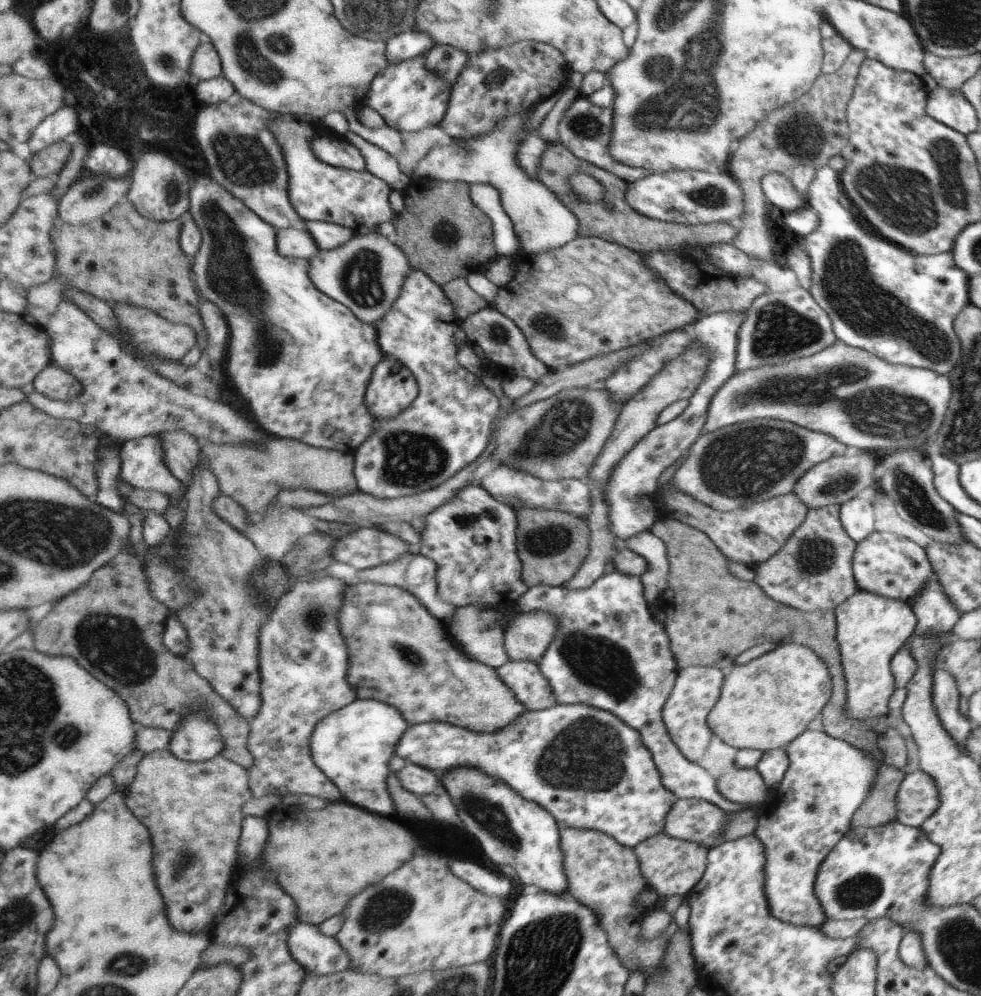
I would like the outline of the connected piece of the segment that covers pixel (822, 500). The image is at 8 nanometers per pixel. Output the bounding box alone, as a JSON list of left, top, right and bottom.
[793,451,880,508]

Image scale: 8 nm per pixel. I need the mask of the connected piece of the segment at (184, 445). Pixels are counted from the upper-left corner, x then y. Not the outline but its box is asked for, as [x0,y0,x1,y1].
[164,432,202,484]

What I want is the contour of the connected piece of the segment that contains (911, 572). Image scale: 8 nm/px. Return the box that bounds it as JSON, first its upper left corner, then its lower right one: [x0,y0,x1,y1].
[853,531,933,604]

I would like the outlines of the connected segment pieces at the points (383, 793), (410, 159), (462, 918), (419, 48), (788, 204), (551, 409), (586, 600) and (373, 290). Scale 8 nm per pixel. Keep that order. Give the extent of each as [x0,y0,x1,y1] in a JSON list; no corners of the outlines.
[[313,700,409,814],[397,127,452,180],[337,856,508,978],[387,29,435,64],[761,173,808,213],[481,369,622,481],[515,567,758,813],[310,230,412,324]]

